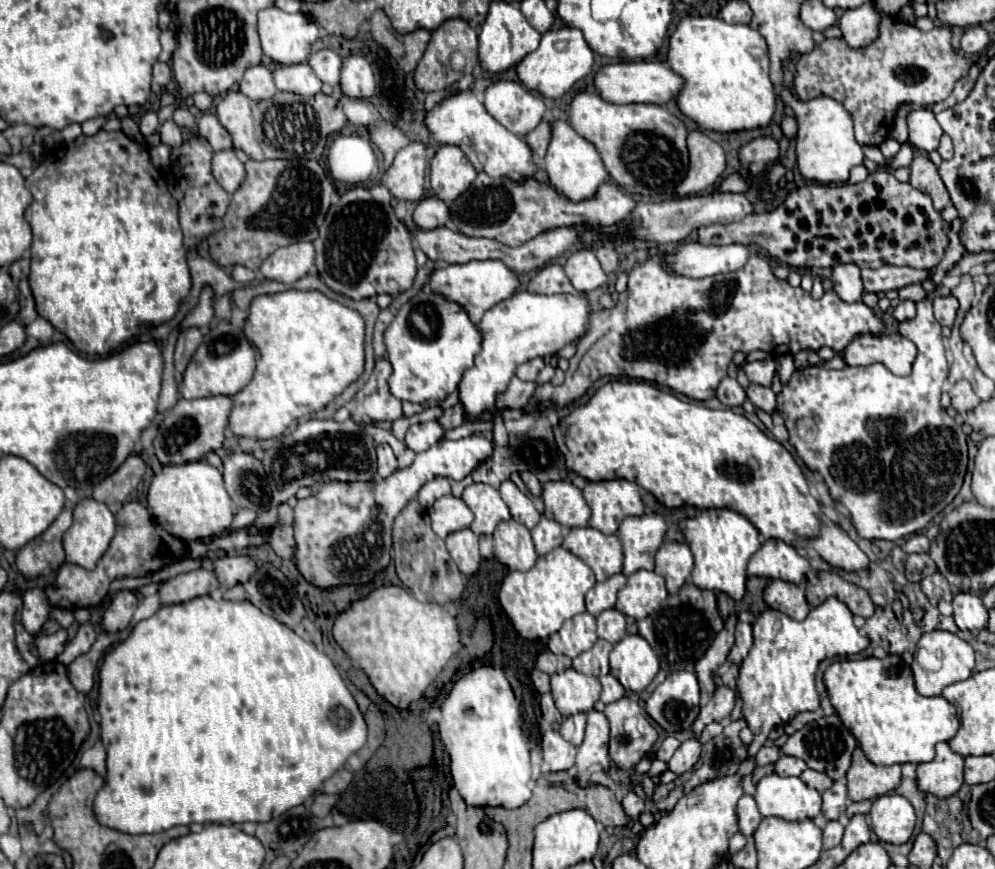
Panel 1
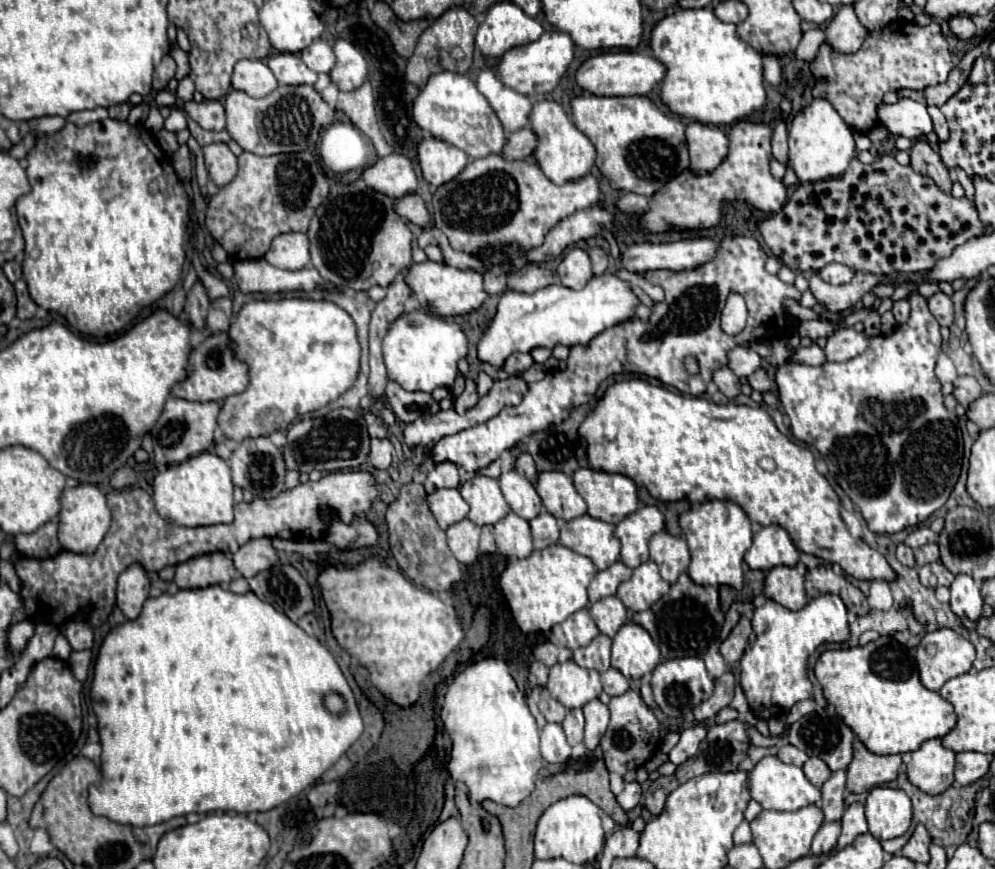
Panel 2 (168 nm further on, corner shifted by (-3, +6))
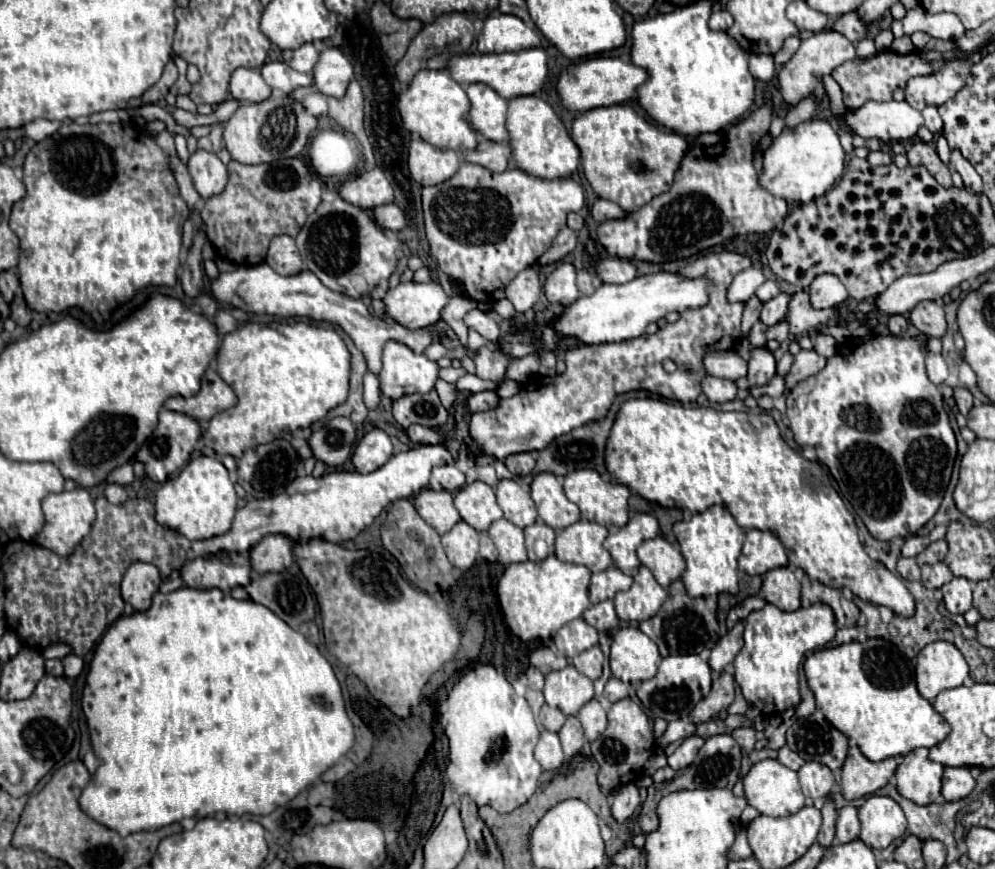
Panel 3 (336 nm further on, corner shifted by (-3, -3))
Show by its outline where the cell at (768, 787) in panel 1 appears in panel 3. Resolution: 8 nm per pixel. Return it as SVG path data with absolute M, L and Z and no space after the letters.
M765 759L759 761L751 767L751 771L743 777L743 789L745 789L745 799L751 807L755 807L761 815L769 817L787 817L793 815L795 811L801 811L805 807L805 795L801 793L797 773L787 769L775 759Z

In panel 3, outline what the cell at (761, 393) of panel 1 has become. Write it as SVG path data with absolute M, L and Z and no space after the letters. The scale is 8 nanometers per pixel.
M759 347L753 351L751 359L749 359L749 385L751 387L759 387L759 385L767 385L775 375L775 359L773 353L767 347Z

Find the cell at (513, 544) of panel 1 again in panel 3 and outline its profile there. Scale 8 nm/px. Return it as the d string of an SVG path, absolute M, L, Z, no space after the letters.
M499 519L489 527L489 535L499 549L499 563L511 565L527 561L527 547L525 547L525 535L521 527L515 527L507 519Z

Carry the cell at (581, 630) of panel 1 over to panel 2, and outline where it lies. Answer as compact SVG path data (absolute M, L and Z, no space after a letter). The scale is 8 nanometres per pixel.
M587 608L575 612L569 622L565 624L565 636L567 636L567 646L571 650L577 650L581 646L587 646L595 636L599 634L599 628L595 626L591 614Z

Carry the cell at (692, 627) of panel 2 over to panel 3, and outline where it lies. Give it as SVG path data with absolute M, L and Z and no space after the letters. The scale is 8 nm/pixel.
M673 581L669 585L669 597L659 609L659 613L643 623L639 623L639 629L649 635L659 647L661 657L667 655L699 655L705 649L715 647L719 641L719 623L715 615L715 607L707 597L689 597L681 581Z

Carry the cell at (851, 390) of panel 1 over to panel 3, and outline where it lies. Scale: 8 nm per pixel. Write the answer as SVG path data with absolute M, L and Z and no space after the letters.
M867 333L861 339L853 339L845 345L841 345L839 353L827 361L827 367L823 371L807 377L803 383L797 383L787 393L787 413L785 415L789 419L789 429L793 431L795 441L801 447L813 447L815 449L819 463L823 463L829 469L829 473L833 475L833 479L837 481L843 499L847 499L853 505L855 513L863 519L869 533L879 541L891 541L895 537L915 535L937 513L937 509L943 501L945 489L949 485L955 459L957 459L957 441L955 441L955 433L951 429L949 417L947 417L945 407L943 407L941 391L927 377L927 369L925 369L925 357L927 357L925 343L927 343L927 339L929 339L929 335L923 335L923 333L917 337L895 337L895 335Z

